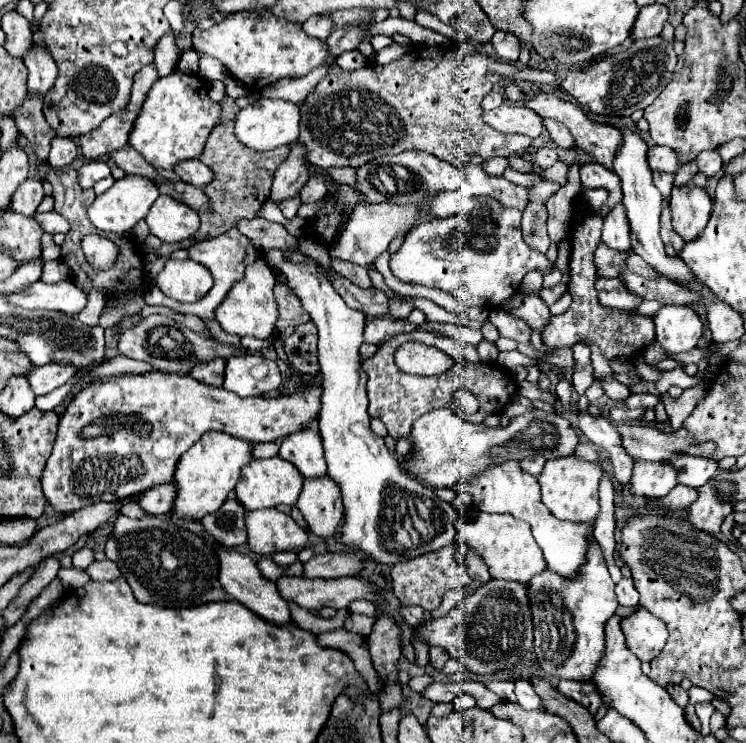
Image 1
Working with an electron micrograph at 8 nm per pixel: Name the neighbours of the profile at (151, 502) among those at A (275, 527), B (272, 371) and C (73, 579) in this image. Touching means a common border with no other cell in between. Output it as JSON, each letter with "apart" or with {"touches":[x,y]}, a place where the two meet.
{"A":"apart","B":"apart","C":"apart"}

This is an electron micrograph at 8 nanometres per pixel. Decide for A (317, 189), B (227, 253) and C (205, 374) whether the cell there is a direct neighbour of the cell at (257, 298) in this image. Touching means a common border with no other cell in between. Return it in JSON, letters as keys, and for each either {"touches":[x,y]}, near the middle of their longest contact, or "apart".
{"A":"apart","B":{"touches":[233,284]},"C":"apart"}

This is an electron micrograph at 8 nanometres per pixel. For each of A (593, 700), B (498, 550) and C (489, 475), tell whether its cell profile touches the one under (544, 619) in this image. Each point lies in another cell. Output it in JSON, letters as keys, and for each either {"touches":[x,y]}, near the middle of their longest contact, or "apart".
{"A":{"touches":[572,679]},"B":{"touches":[536,574]},"C":{"touches":[578,568]}}

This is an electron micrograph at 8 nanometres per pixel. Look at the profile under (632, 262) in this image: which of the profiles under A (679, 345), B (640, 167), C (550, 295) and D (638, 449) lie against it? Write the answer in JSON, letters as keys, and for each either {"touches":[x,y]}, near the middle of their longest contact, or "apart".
{"A":{"touches":[677,305]},"B":{"touches":[657,270]},"C":"apart","D":"apart"}

